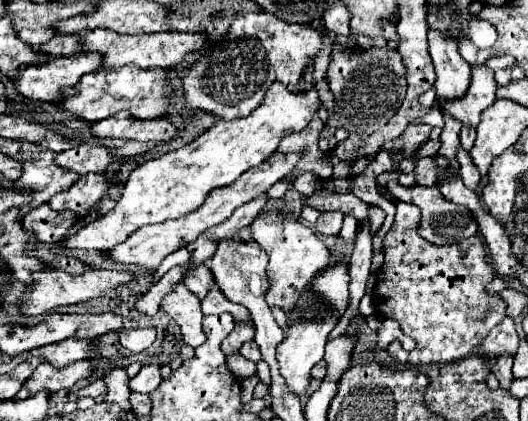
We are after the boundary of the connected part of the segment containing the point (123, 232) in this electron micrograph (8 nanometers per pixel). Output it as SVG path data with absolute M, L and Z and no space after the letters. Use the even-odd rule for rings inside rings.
M274 82L266 92L262 106L258 106L250 116L238 120L218 120L210 130L192 140L190 144L164 154L158 160L150 160L138 166L124 184L122 196L116 206L106 214L86 224L74 236L68 236L60 242L62 248L80 248L80 250L100 250L108 252L116 244L124 242L134 230L146 224L158 224L172 218L182 218L198 210L208 194L214 188L232 184L240 174L252 166L268 160L280 140L292 132L300 132L312 120L312 114L318 112L320 100L316 90L306 94L288 92L280 82Z

